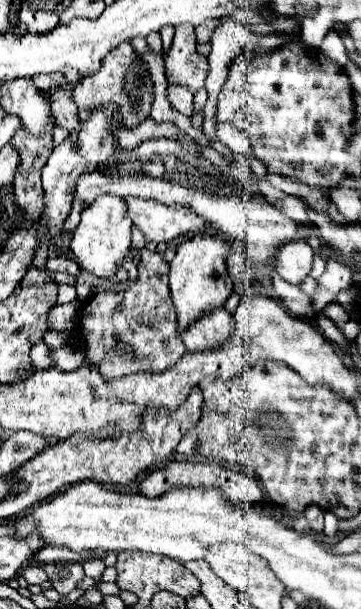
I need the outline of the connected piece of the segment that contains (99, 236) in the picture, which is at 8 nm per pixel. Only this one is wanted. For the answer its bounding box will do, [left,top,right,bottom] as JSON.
[70,195,132,279]

